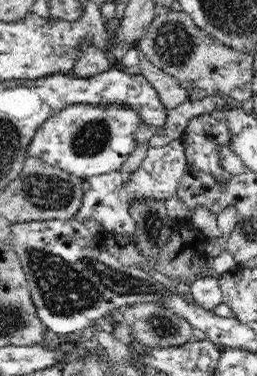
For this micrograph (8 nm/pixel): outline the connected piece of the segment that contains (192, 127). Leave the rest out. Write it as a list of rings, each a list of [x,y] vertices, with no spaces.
[[[216,110],[211,114],[202,114],[192,118],[187,129],[182,137],[186,146],[187,160],[189,167],[198,171],[211,171],[216,177],[228,177],[229,173],[220,166],[218,162],[218,154],[216,154],[216,147],[218,143],[228,144],[228,126],[226,113],[223,110]]]

